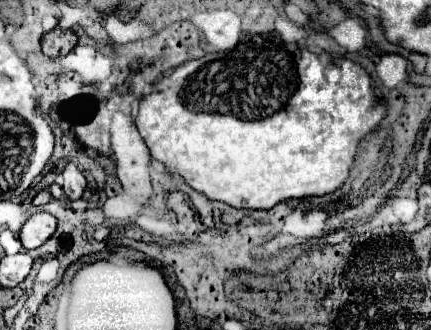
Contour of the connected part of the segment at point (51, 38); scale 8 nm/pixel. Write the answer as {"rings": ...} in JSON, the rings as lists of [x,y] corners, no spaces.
{"rings":[[[54,28],[42,36],[42,52],[50,58],[66,56],[76,46],[76,42],[78,42],[78,38],[72,30]]]}

